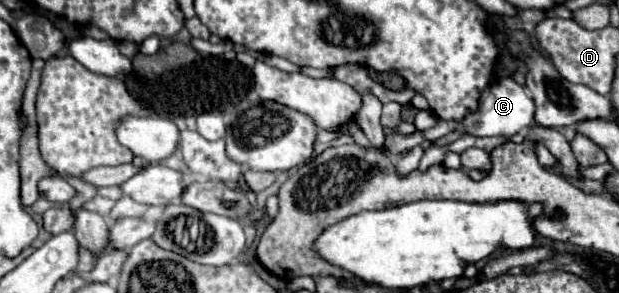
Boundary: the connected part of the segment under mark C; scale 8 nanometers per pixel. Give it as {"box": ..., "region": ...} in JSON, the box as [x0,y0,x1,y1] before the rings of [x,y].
{"box":[463,77,535,137],"region":[[[503,77],[493,81],[479,97],[479,107],[473,113],[467,113],[463,119],[465,133],[473,137],[489,137],[489,135],[503,135],[511,137],[523,129],[529,129],[535,123],[535,103],[527,95],[527,91],[513,81],[511,77]]]}

